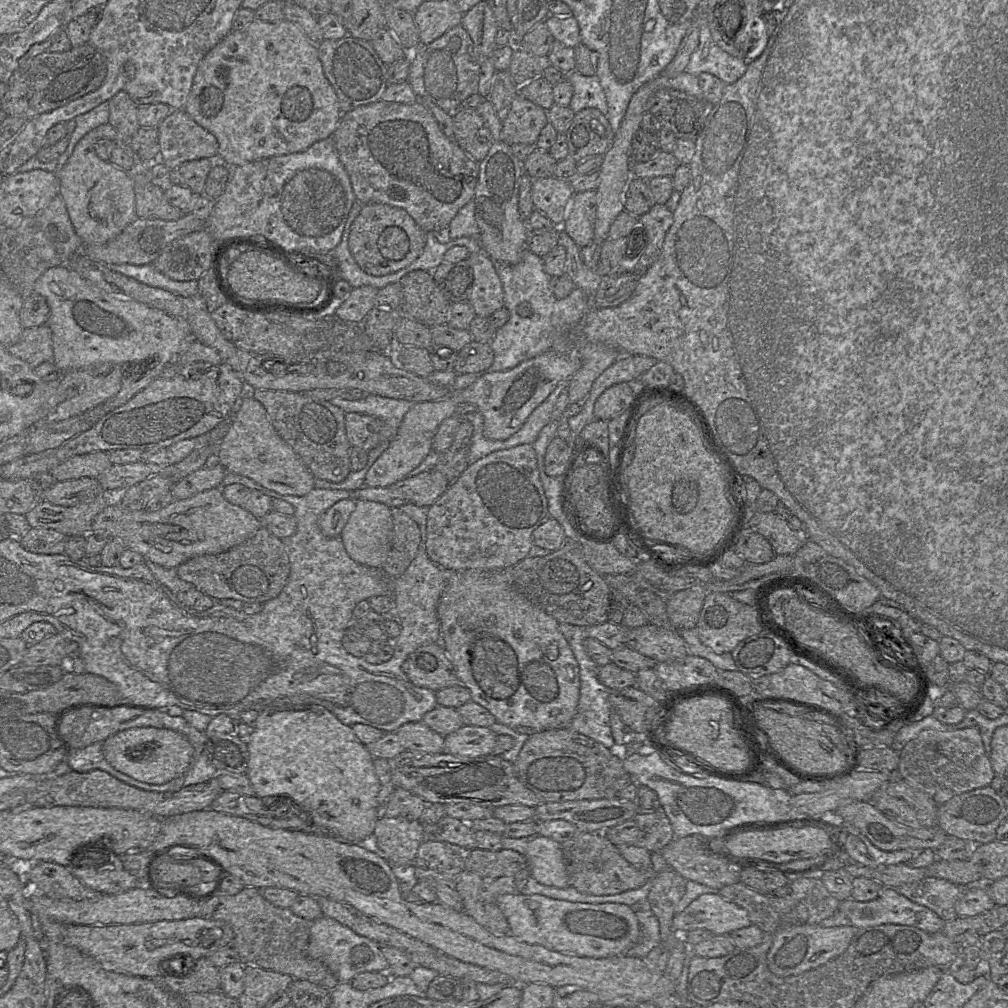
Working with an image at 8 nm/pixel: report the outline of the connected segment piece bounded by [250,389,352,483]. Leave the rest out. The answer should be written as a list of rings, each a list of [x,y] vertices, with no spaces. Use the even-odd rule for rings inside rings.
[[[257,389],[250,395],[259,401],[278,435],[294,450],[315,479],[344,481],[351,470],[351,444],[345,428],[345,412],[330,401],[306,393]]]

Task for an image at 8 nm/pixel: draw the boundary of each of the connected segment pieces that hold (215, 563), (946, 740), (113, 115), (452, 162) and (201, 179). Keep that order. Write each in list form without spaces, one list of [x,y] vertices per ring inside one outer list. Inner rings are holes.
[[[261,526],[255,535],[228,551],[191,558],[176,570],[180,579],[214,600],[264,604],[284,589],[290,574],[290,561],[283,541]]]
[[[968,727],[952,731],[922,730],[899,752],[896,776],[941,805],[955,795],[990,785],[995,772],[984,749],[979,729]]]
[[[119,91],[109,101],[109,121],[120,134],[122,140],[129,140],[140,128],[138,105],[125,91]]]
[[[381,99],[356,107],[342,114],[333,139],[355,199],[362,204],[379,203],[403,209],[426,233],[448,227],[458,211],[473,200],[479,162],[469,157],[453,138],[441,131],[421,101],[404,104]]]
[[[202,158],[182,163],[171,170],[172,184],[186,186],[195,195],[204,193],[206,179],[215,162],[214,159]]]

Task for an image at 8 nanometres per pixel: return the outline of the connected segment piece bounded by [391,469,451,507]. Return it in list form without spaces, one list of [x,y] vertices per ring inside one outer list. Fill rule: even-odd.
[[[431,469],[416,476],[406,477],[391,488],[398,490],[409,503],[430,507],[445,493],[450,484],[442,473]]]

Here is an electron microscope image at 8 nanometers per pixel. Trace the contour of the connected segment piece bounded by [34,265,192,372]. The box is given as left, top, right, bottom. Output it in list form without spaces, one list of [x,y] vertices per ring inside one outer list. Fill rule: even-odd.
[[[67,265],[47,269],[36,280],[34,292],[44,296],[49,306],[46,324],[52,331],[53,363],[62,372],[76,371],[105,362],[131,364],[159,361],[170,364],[184,352],[192,339],[184,320],[139,301],[108,293],[83,279]]]

